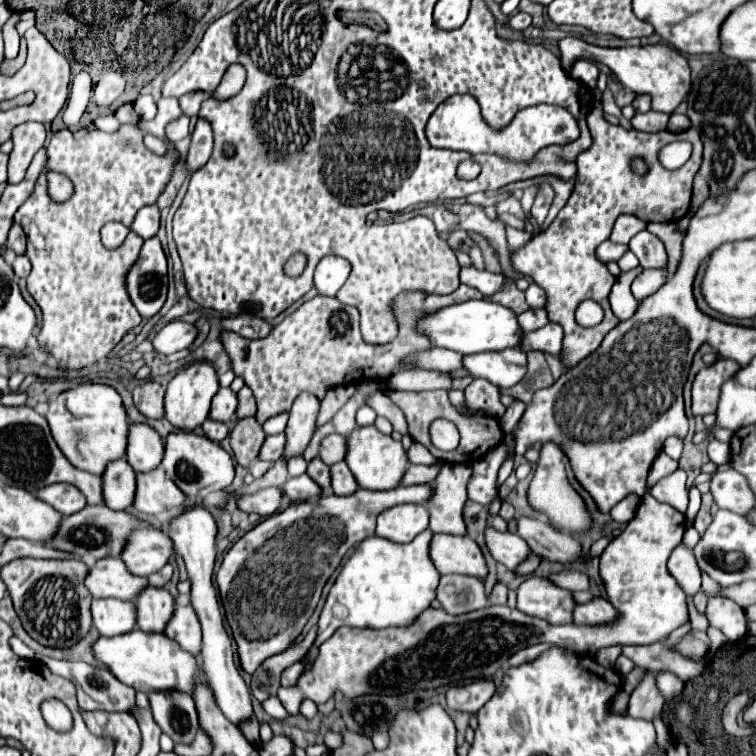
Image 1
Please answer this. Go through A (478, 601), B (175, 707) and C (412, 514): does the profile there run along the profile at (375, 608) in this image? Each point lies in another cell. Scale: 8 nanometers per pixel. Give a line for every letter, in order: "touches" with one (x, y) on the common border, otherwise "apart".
A: touches (437, 586)
B: apart
C: touches (400, 543)

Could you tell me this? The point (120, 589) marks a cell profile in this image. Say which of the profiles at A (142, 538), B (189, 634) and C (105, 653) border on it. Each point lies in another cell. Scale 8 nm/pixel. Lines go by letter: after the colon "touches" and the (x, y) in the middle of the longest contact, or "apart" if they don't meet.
A: touches (130, 571)
B: apart
C: apart

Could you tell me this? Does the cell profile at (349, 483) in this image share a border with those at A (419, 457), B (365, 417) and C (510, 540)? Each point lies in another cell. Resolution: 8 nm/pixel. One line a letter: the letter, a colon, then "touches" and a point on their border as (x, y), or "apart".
A: apart
B: apart
C: apart

